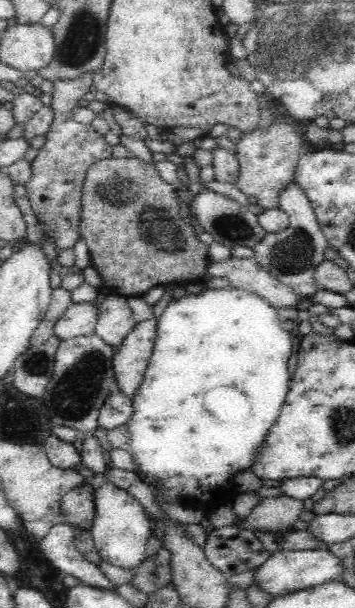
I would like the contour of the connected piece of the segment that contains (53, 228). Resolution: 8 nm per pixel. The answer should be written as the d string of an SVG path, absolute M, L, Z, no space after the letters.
M86 72L72 80L53 81L51 107L55 115L45 134L47 141L31 162L30 180L24 184L38 223L46 225L48 237L60 249L73 247L80 238L78 226L82 212L82 185L88 168L112 156L113 146L104 141L104 136L94 127L82 125L72 117L73 110L83 103L84 94L92 91L94 75Z

